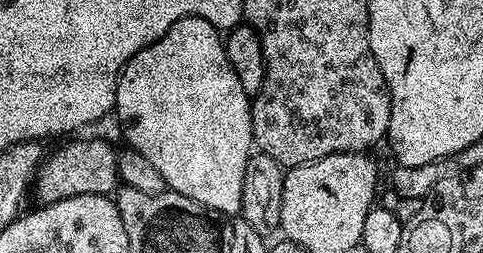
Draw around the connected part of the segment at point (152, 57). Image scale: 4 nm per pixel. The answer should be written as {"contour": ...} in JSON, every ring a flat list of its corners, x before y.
{"contour":[[181,17,179,21,172,23,172,27,163,37,156,39,156,43,141,49,124,66,122,74,118,76,114,109,116,114,118,113,119,123,122,124,122,133,126,136,125,144,131,149,140,151,140,155,144,155,144,159,148,159,148,163,152,163,152,167,156,167,156,171,160,171,160,175,164,175,167,190,184,195,209,209,215,209,219,215,227,215,226,213,238,215,242,212,244,167,255,148,254,136,252,135,252,115,250,114,251,104,252,99,244,91,244,87,240,87,240,79,236,79,236,71,232,71,232,67,228,63,223,34,212,23,208,23,208,19]]}

